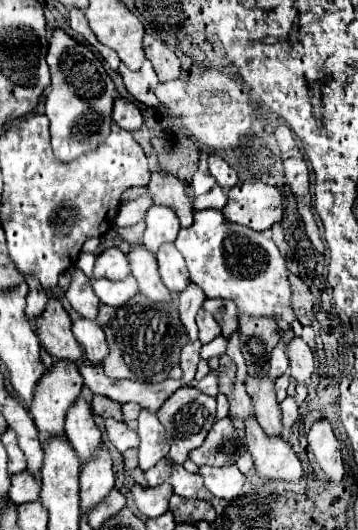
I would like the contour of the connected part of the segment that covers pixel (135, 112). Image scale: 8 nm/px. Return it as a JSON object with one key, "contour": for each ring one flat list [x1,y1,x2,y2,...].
{"contour":[[116,99,114,101,114,113,112,113,112,117,114,117,118,127,122,127,122,129,126,129,130,133,136,133,142,127,142,113,130,101]]}

